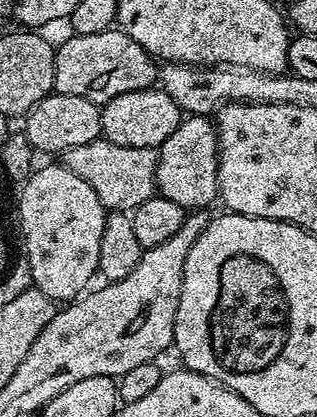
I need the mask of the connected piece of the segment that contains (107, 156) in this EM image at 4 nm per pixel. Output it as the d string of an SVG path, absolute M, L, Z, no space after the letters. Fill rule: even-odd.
M106 139L84 143L81 147L69 147L61 155L61 164L73 171L73 175L85 179L85 183L97 191L97 199L101 199L107 211L134 211L141 203L145 203L145 199L156 196L158 162L158 149L121 147Z

